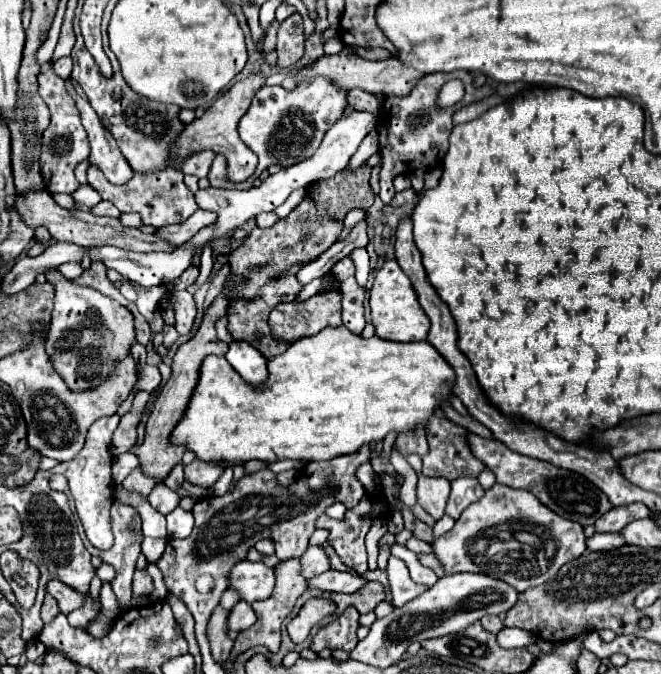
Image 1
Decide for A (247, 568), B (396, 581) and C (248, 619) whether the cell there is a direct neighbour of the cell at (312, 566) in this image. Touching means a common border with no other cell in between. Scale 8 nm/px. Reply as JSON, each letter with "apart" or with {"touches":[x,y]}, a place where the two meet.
{"A":"apart","B":"apart","C":"apart"}

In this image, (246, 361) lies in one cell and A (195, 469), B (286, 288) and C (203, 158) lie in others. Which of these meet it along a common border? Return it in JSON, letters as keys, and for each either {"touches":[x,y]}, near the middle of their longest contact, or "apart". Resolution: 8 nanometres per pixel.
{"A":"apart","B":{"touches":[253,346]},"C":"apart"}

